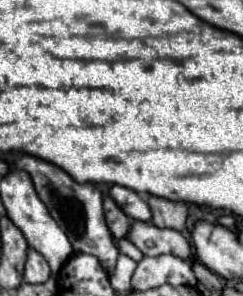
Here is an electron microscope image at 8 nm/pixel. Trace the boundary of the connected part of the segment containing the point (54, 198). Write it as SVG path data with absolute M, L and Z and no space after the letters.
M24 154L18 162L16 162L16 168L18 170L24 170L30 174L32 182L34 182L34 188L36 188L36 194L40 196L40 200L48 206L52 218L58 222L58 226L62 228L62 232L68 236L70 244L74 244L74 252L76 254L92 254L100 260L102 268L106 268L106 274L108 278L114 274L114 266L116 266L116 260L120 256L120 250L106 226L106 220L104 220L104 210L102 210L102 190L96 186L96 184L78 184L68 172L64 172L62 168L46 162L46 160L40 160L40 158L34 158L34 156L28 156Z

